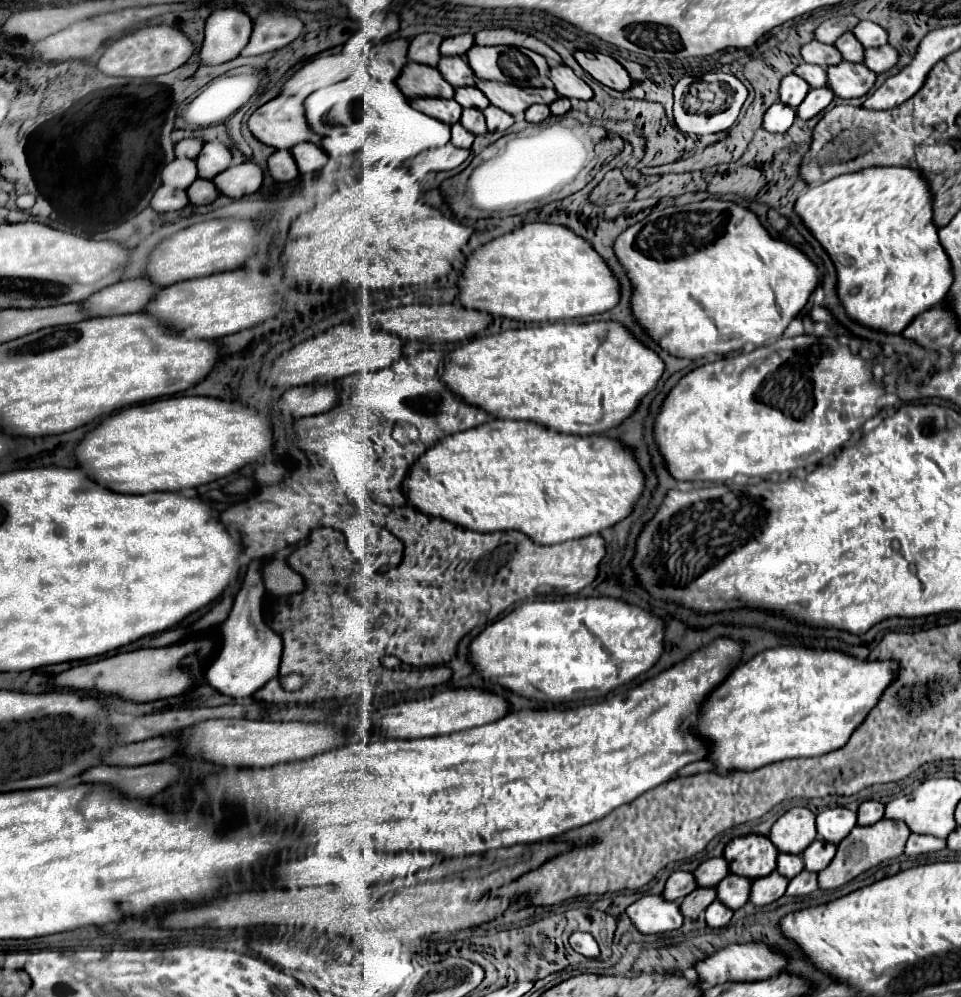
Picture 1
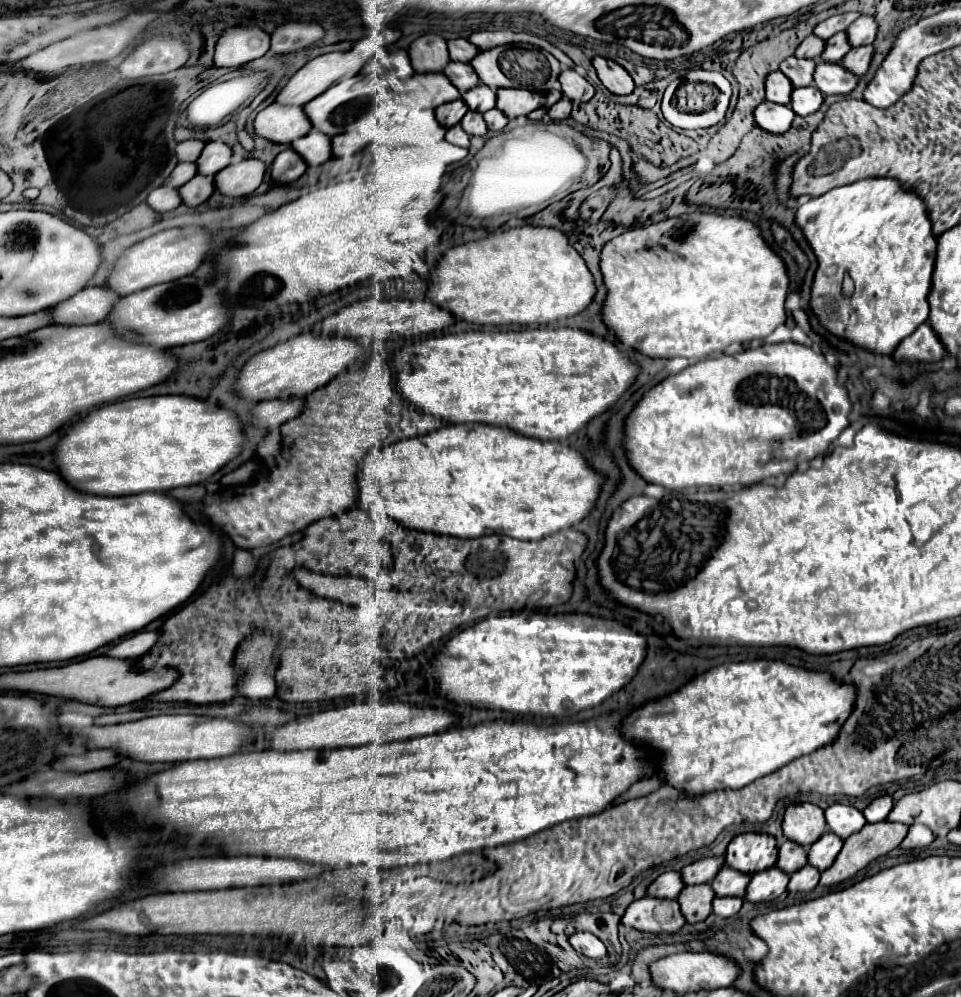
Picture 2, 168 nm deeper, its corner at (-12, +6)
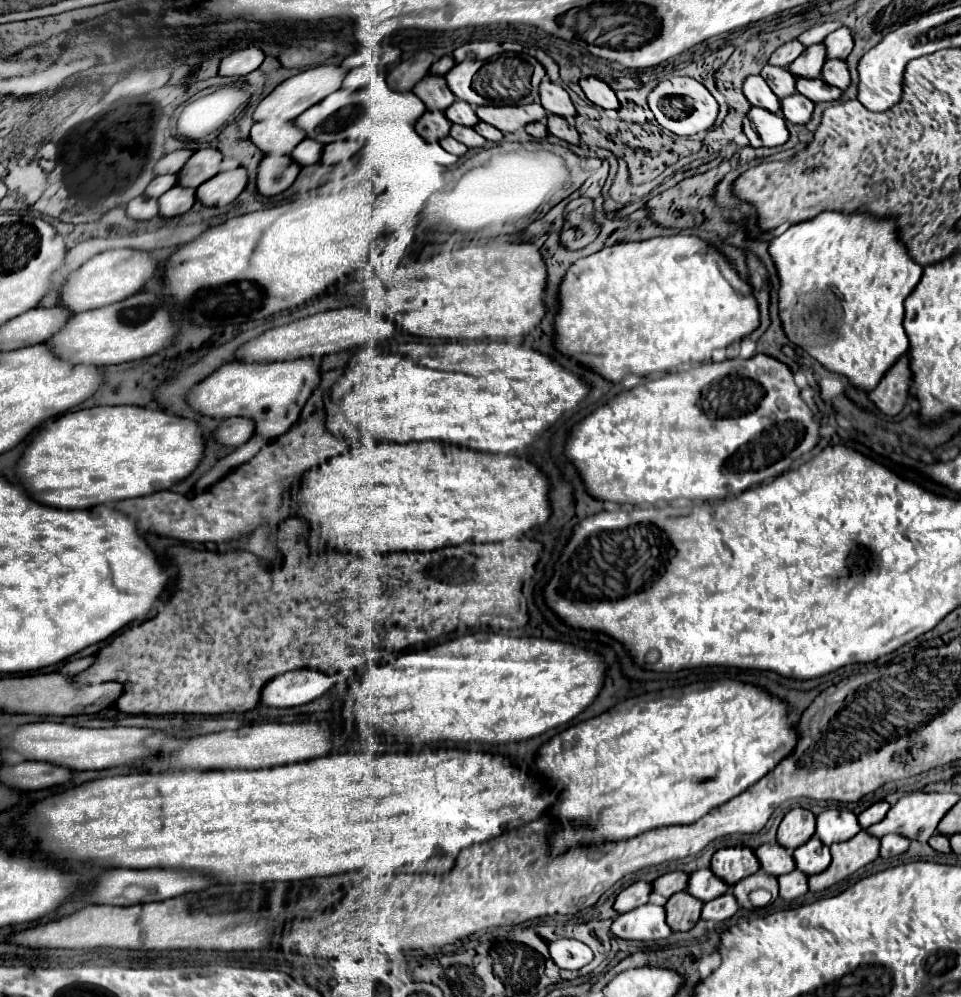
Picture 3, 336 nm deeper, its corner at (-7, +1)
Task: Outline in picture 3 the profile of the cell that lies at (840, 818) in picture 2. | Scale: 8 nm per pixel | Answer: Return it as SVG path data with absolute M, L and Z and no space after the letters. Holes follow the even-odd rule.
M825 810L817 816L817 836L827 846L851 840L861 830L857 816L851 810Z

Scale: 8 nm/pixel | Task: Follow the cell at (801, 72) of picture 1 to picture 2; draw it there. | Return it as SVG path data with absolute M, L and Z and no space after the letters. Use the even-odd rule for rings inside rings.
M786 57L778 71L782 71L786 77L790 77L790 83L794 87L808 87L812 85L812 73L816 63L810 59L798 59L798 57Z

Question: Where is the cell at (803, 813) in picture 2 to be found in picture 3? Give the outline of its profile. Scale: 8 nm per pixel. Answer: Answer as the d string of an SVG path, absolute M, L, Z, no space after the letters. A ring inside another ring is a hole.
M793 808L785 814L777 830L777 842L787 850L795 850L815 834L815 814L805 808Z

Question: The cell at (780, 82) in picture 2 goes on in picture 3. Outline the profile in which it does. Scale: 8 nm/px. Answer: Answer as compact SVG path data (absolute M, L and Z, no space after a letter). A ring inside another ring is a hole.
M749 76L745 80L743 92L745 92L747 100L753 106L759 106L759 108L765 108L765 110L771 110L771 112L779 112L781 110L779 98L773 94L773 90L767 86L767 82L761 76Z

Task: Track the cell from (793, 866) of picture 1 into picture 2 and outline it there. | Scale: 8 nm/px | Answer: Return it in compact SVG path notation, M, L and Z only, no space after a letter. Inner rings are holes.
M784 841L782 845L778 845L778 859L776 859L776 867L782 869L784 873L792 875L794 871L802 869L806 865L806 847L794 843L794 841Z

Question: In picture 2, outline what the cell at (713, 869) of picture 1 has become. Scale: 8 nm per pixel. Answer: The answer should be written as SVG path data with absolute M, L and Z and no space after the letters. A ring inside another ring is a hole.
M706 857L706 859L698 859L698 861L682 867L680 875L682 875L684 885L710 883L722 865L724 865L722 857L720 859L718 857Z

